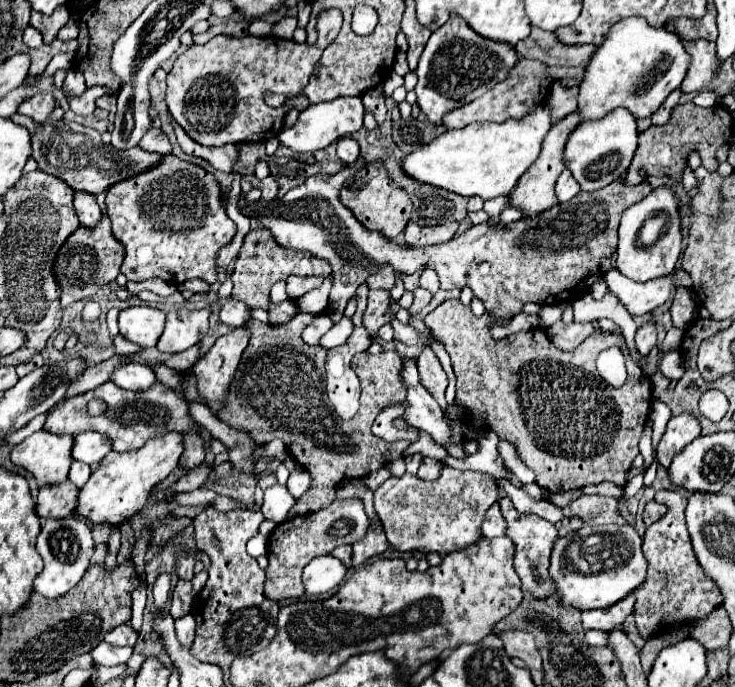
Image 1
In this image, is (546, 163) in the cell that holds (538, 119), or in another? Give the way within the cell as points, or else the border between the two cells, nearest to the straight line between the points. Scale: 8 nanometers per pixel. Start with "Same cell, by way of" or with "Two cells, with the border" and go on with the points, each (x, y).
Two cells, with the border (515, 188), (520, 177), (524, 175), (532, 166), (532, 163), (535, 163), (536, 159), (540, 156), (544, 137), (552, 128), (553, 123)

